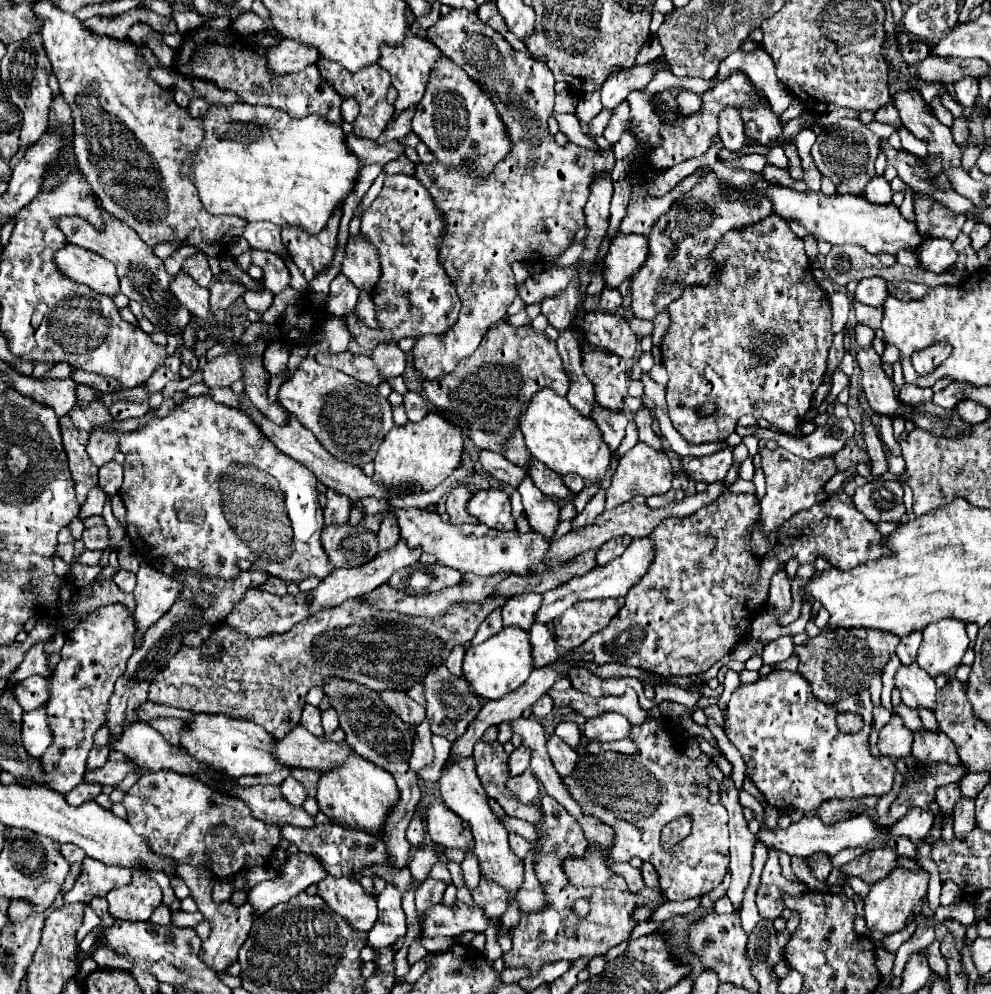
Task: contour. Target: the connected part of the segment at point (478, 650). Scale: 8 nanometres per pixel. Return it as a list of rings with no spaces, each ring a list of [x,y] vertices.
[[[503,628],[479,646],[469,646],[463,660],[463,676],[471,688],[485,700],[499,700],[505,694],[517,690],[531,674],[531,642],[529,632],[523,628]]]

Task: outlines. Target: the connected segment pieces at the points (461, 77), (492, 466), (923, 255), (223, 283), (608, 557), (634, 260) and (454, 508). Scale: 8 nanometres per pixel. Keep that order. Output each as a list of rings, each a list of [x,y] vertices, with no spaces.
[[[441,58],[435,64],[435,72],[427,84],[423,100],[417,104],[413,116],[413,132],[429,146],[439,162],[461,164],[463,158],[473,158],[469,164],[479,176],[487,176],[491,168],[511,152],[511,138],[497,112],[495,102],[481,86],[467,76],[463,68],[449,58]]]
[[[481,450],[479,452],[479,462],[481,462],[481,466],[487,474],[491,474],[497,480],[503,480],[503,482],[511,484],[513,488],[517,488],[519,482],[523,480],[523,476],[525,476],[525,472],[519,466],[511,464],[505,456],[501,456],[497,452]]]
[[[927,238],[923,242],[923,248],[917,252],[919,266],[931,272],[945,272],[951,268],[957,260],[957,252],[953,250],[953,244],[943,238]]]
[[[215,280],[209,286],[211,292],[211,312],[227,310],[247,288],[233,280]]]
[[[619,536],[619,538],[611,538],[609,542],[605,542],[599,550],[597,550],[597,564],[605,566],[607,562],[611,562],[613,558],[621,556],[625,552],[625,548],[629,546],[631,538],[629,536]]]
[[[617,234],[611,240],[605,256],[605,286],[619,288],[621,282],[629,280],[647,258],[647,236],[643,234]]]
[[[467,482],[455,484],[453,490],[447,494],[447,514],[451,516],[451,524],[463,524],[463,522],[477,522],[471,514],[467,514],[465,504],[471,498],[471,488]]]

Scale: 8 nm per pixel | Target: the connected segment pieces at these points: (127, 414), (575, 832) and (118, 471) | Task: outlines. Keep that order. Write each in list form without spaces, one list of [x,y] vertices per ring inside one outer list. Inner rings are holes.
[[[143,400],[143,402],[117,402],[109,408],[109,412],[117,420],[127,420],[127,418],[145,416],[147,412],[151,412],[151,406],[147,400]]]
[[[553,796],[541,798],[541,810],[543,810],[543,816],[539,824],[535,824],[535,830],[537,830],[535,874],[547,894],[549,904],[545,910],[537,914],[521,916],[519,926],[511,932],[513,948],[511,952],[503,954],[505,968],[527,968],[529,976],[537,976],[543,966],[559,960],[575,962],[579,958],[595,958],[599,954],[605,954],[609,948],[627,940],[629,932],[633,930],[635,922],[629,918],[631,910],[635,906],[657,902],[659,898],[659,892],[649,888],[645,888],[639,894],[633,894],[621,876],[613,876],[599,888],[571,886],[563,872],[563,860],[569,856],[573,858],[583,856],[587,848],[587,838],[583,836],[579,822],[569,812],[563,812],[563,806],[557,800],[553,800]],[[577,898],[591,900],[591,912],[587,918],[579,918],[573,912],[573,904]],[[543,938],[553,938],[553,940],[543,940]]]
[[[111,460],[107,466],[99,468],[99,486],[107,494],[117,494],[123,484],[123,466]]]

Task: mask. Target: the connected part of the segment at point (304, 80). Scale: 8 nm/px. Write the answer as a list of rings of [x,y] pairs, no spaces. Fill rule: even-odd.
[[[199,26],[199,28],[191,30],[189,34],[185,34],[185,40],[183,40],[181,48],[177,50],[175,68],[183,76],[211,80],[221,90],[235,90],[241,96],[241,100],[247,102],[247,104],[275,106],[275,108],[281,108],[281,110],[289,112],[291,118],[305,118],[309,114],[319,114],[319,116],[325,116],[327,120],[331,120],[333,124],[343,124],[343,116],[341,116],[343,98],[339,96],[339,92],[335,92],[335,88],[329,88],[329,84],[323,80],[323,76],[319,76],[317,64],[307,66],[303,72],[293,72],[293,74],[287,74],[287,76],[271,76],[265,68],[265,60],[255,60],[253,52],[245,50],[245,38],[239,38],[239,34],[233,34],[229,30],[215,32],[207,26]]]

